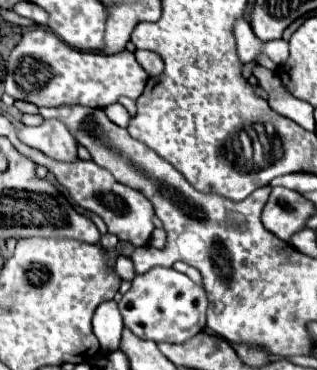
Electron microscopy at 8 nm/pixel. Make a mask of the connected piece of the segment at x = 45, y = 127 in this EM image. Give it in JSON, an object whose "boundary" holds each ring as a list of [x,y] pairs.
{"boundary":[[[46,119],[38,127],[18,127],[18,139],[56,161],[72,163],[78,159],[78,141],[58,119]]]}

